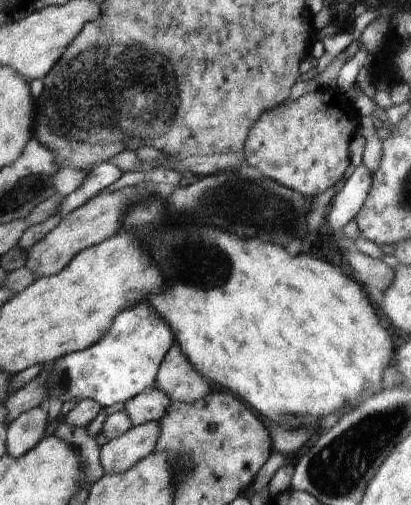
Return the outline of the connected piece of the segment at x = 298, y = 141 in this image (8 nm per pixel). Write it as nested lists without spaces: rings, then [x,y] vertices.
[[[337,85],[308,92],[295,101],[261,111],[249,130],[242,151],[244,161],[304,196],[317,196],[343,177],[351,161],[348,149],[358,117]]]

